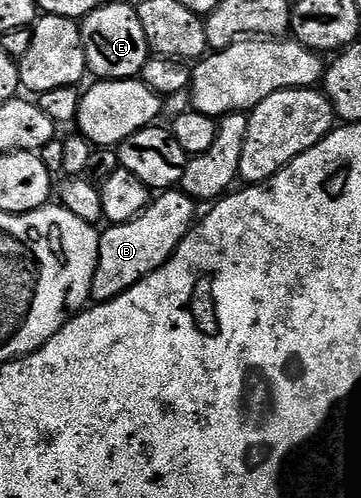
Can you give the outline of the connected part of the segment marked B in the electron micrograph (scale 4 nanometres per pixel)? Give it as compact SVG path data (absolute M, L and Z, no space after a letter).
M174 188L158 193L137 218L132 218L129 222L106 225L106 230L100 231L99 260L95 276L91 280L90 299L94 303L110 302L112 298L127 292L135 284L139 284L139 280L159 269L193 229L198 217L197 210L198 203L179 188Z

